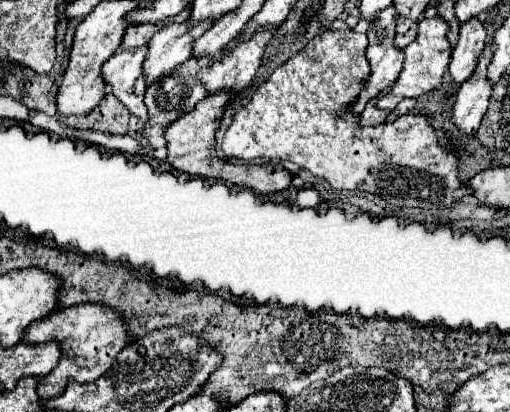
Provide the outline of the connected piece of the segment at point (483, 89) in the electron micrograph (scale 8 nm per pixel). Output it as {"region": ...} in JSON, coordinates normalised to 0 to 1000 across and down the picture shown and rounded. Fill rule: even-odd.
{"region":[[[957,107],[953,121],[945,126],[933,175],[902,209],[898,238],[886,257],[886,296],[906,325],[929,325],[941,306],[945,282],[953,277],[957,243],[965,228],[965,209],[957,204],[957,189],[953,189],[961,136],[965,136],[965,107]]]}

